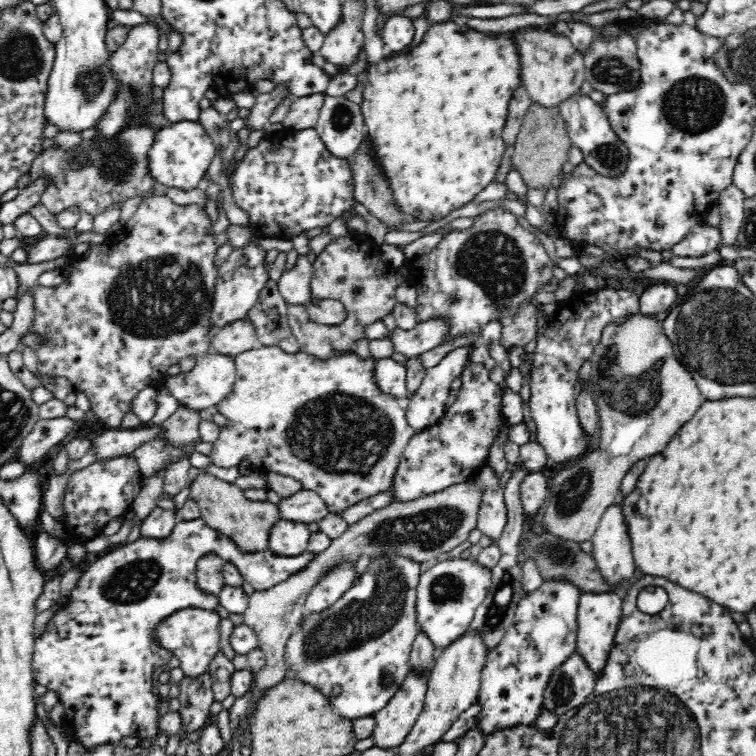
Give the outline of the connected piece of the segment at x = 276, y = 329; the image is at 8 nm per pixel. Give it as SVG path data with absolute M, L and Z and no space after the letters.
M268 277L259 293L258 302L246 317L254 325L259 341L266 346L280 347L288 354L300 352L300 345L289 329L288 303L280 293L277 280Z

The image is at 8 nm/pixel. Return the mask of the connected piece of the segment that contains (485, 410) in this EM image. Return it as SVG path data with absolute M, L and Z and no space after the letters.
M478 361L466 366L461 379L456 400L447 407L442 418L418 431L406 444L394 480L388 488L388 502L414 502L450 486L468 483L473 472L486 462L500 428L501 388L490 379L488 370Z

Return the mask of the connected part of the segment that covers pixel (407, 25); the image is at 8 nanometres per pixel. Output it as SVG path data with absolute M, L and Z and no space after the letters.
M408 16L389 18L383 24L382 40L389 52L402 52L414 44L416 26L414 19Z

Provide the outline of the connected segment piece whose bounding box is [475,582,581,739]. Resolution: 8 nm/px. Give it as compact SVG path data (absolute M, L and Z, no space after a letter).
M544 582L534 594L525 596L518 604L512 624L507 626L502 640L492 648L489 663L482 676L481 695L478 696L479 722L475 729L488 736L521 727L532 727L543 714L543 703L550 680L577 652L577 604L581 592L567 582Z

